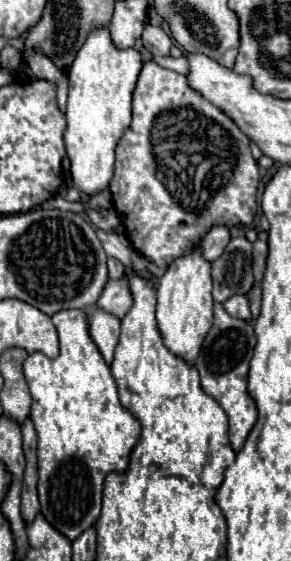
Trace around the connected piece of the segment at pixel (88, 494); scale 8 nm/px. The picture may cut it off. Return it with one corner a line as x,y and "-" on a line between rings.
57,311
53,323
59,331
59,357
49,359
47,355
31,353
23,361
23,373
33,397
31,421
39,441
37,489
41,513
57,531
73,541
97,521
103,479
111,471
127,469
127,459
139,439
141,425
119,401
109,365
89,335
87,311

